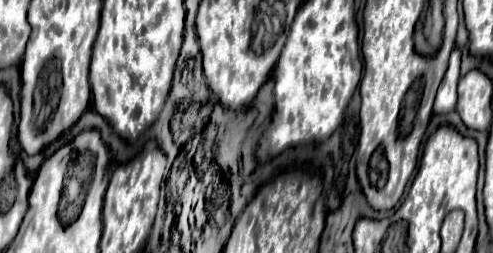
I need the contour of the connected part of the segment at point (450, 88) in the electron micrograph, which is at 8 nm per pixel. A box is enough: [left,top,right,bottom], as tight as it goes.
[434,49,460,113]

